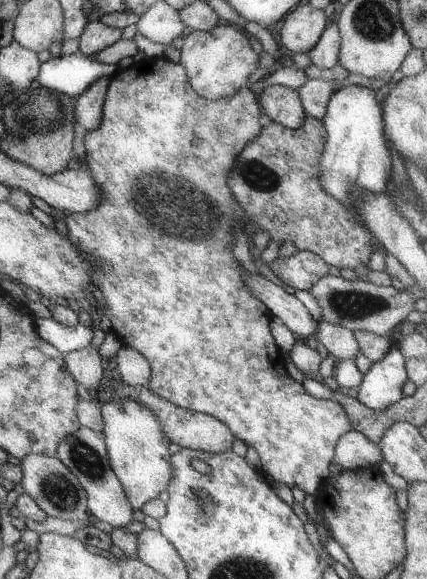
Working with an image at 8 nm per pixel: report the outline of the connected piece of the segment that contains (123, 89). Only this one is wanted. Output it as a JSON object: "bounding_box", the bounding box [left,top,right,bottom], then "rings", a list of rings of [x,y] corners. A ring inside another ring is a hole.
{"bounding_box":[63,57,353,497],"rings":[[[165,57],[148,59],[146,61],[141,61],[140,63],[133,63],[126,69],[119,68],[109,79],[110,81],[104,96],[104,103],[101,111],[101,123],[99,123],[99,127],[97,127],[97,129],[89,131],[89,133],[86,133],[83,137],[87,170],[93,175],[93,177],[96,178],[97,183],[101,185],[101,191],[105,193],[105,197],[104,200],[101,201],[101,205],[97,205],[97,209],[89,209],[89,212],[85,211],[85,213],[65,214],[63,218],[63,221],[67,226],[66,237],[68,238],[68,241],[76,247],[76,250],[79,250],[81,253],[85,253],[85,257],[87,257],[89,265],[93,268],[92,284],[101,292],[104,299],[104,305],[102,307],[103,315],[109,319],[109,322],[111,322],[111,330],[121,341],[121,344],[131,347],[131,349],[135,349],[137,353],[139,353],[142,357],[145,357],[150,369],[147,389],[149,389],[151,393],[156,394],[157,397],[164,398],[165,401],[169,401],[169,403],[175,405],[176,407],[192,410],[193,412],[208,414],[209,416],[216,418],[217,421],[223,422],[224,425],[232,431],[234,438],[239,439],[239,441],[243,442],[245,446],[253,448],[257,455],[259,455],[259,465],[261,466],[262,473],[265,473],[265,476],[269,476],[274,482],[282,483],[289,488],[296,486],[302,490],[305,495],[311,495],[311,497],[319,496],[324,492],[326,480],[330,475],[329,463],[332,461],[332,456],[336,448],[336,442],[340,440],[345,433],[351,431],[353,428],[353,423],[350,424],[348,413],[339,403],[333,402],[329,399],[316,399],[315,397],[311,397],[308,391],[304,390],[303,385],[295,383],[294,379],[289,379],[290,376],[285,373],[285,367],[283,367],[283,363],[281,363],[279,346],[277,346],[276,342],[272,339],[272,335],[269,335],[269,311],[267,311],[267,307],[264,306],[264,303],[261,302],[251,290],[247,289],[247,287],[243,285],[243,281],[241,281],[241,275],[243,275],[241,273],[241,268],[237,265],[238,262],[233,259],[233,255],[231,255],[231,239],[233,239],[233,237],[231,237],[231,233],[233,233],[233,227],[235,227],[237,219],[240,219],[245,223],[246,213],[243,213],[243,209],[241,209],[239,203],[235,201],[235,197],[229,193],[229,189],[227,189],[227,175],[229,175],[231,165],[236,164],[236,158],[244,150],[245,145],[249,144],[249,141],[254,140],[259,135],[259,129],[261,129],[261,125],[259,125],[259,105],[257,105],[257,101],[255,101],[255,95],[249,91],[249,87],[245,87],[242,89],[237,89],[237,92],[233,93],[232,97],[223,97],[223,99],[216,101],[210,101],[207,98],[200,97],[200,95],[192,89],[191,83],[188,82],[187,71],[184,67],[181,66],[180,63],[171,63]],[[127,297],[129,297],[133,303],[137,303],[139,299],[145,299],[145,301],[147,301],[147,303],[143,303],[141,311],[139,311],[139,313],[135,313],[135,317],[131,317],[131,315],[129,315],[129,311],[127,311]]]}

